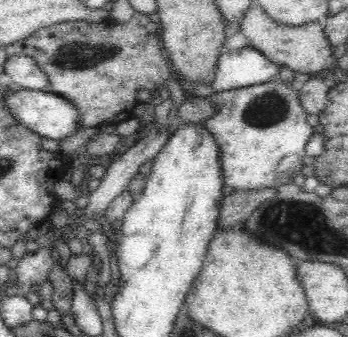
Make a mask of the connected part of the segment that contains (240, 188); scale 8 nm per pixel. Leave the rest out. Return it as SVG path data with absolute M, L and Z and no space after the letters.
M279 79L269 80L263 84L253 84L243 88L233 88L223 92L213 92L204 98L217 110L217 114L203 121L203 129L207 129L219 148L223 186L232 192L249 192L263 188L279 188L283 184L293 182L303 166L302 159L306 155L305 144L309 141L314 129L306 122L307 113L301 109L297 101L295 85L281 83Z

